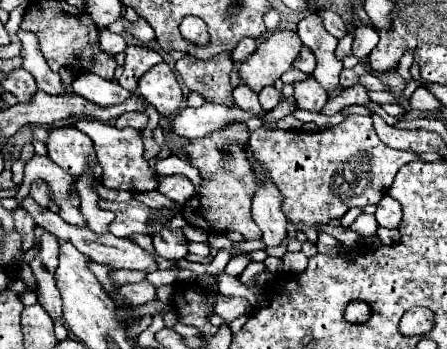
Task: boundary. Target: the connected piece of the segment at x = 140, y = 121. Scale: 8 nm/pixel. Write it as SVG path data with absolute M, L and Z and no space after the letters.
M127 112L127 114L121 114L117 120L115 120L115 126L117 128L125 128L125 126L133 126L133 128L139 128L143 130L147 126L147 116L143 112Z

